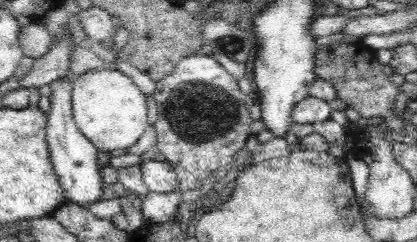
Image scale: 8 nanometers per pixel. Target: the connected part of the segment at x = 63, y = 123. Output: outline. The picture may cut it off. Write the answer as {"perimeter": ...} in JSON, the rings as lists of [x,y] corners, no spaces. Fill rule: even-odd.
{"perimeter":[[[69,74],[50,84],[50,112],[47,113],[46,141],[50,157],[58,174],[61,189],[70,202],[77,206],[92,206],[102,197],[101,173],[96,167],[97,147],[79,130],[73,118],[72,91],[74,77]]]}

